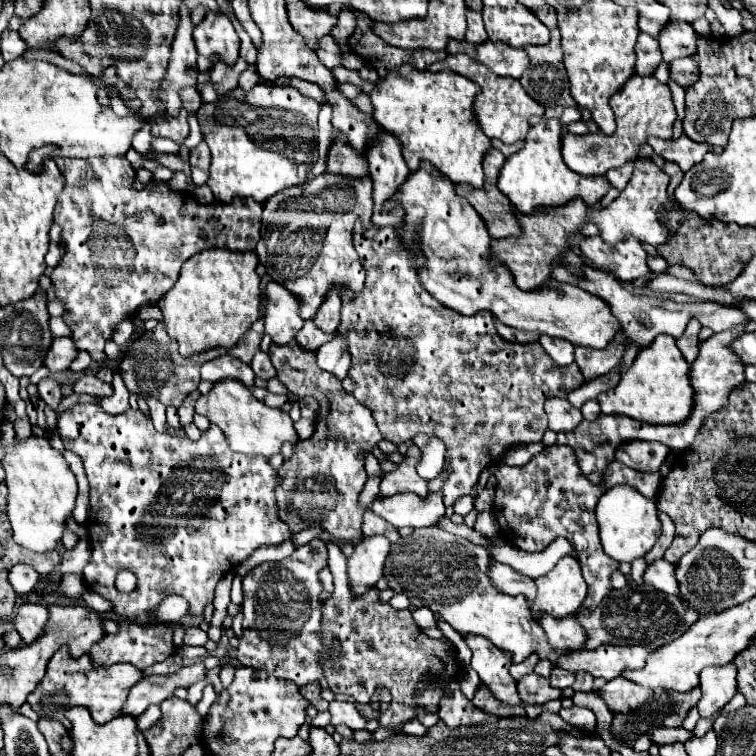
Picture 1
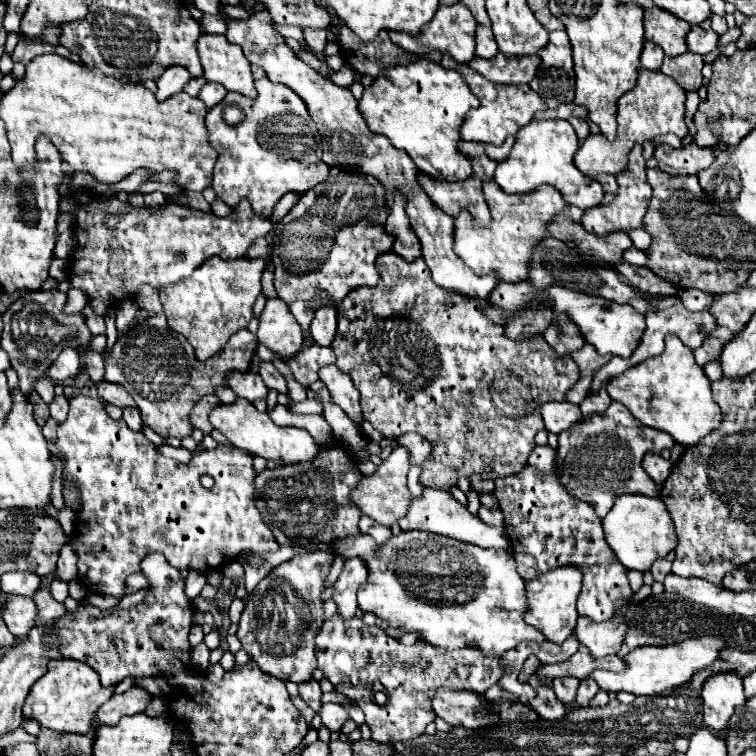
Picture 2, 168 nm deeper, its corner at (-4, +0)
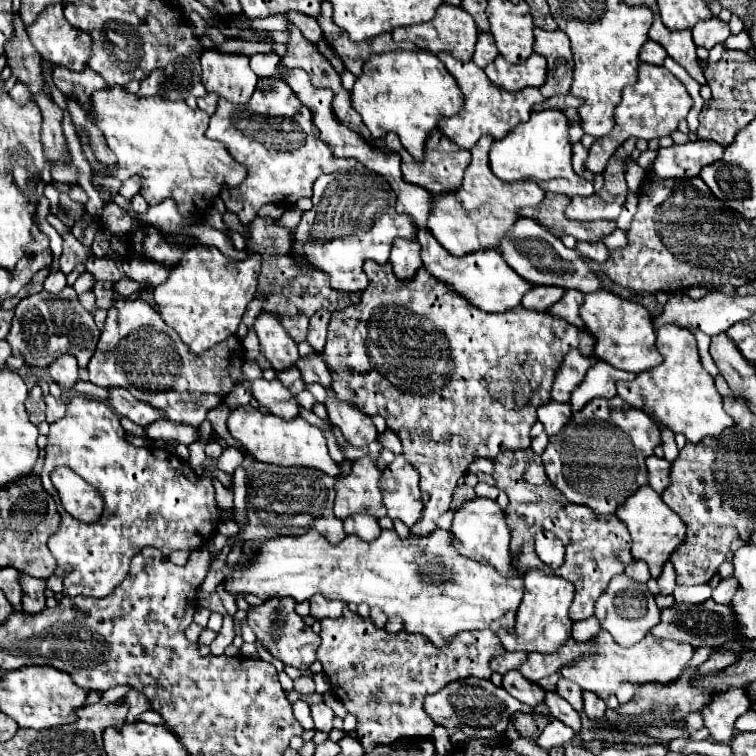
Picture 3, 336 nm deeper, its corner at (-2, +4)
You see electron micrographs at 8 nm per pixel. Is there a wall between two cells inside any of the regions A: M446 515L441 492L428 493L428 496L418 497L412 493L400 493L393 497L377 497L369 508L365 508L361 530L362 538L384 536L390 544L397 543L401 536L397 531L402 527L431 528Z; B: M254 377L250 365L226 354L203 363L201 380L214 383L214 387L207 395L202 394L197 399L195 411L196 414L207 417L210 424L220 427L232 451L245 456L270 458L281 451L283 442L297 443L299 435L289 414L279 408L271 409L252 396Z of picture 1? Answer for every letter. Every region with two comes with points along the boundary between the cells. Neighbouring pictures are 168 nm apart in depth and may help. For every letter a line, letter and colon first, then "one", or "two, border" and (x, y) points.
A: two, border (370, 507), (373, 512), (397, 529)
B: two, border (214, 384), (222, 379), (236, 379), (250, 389)

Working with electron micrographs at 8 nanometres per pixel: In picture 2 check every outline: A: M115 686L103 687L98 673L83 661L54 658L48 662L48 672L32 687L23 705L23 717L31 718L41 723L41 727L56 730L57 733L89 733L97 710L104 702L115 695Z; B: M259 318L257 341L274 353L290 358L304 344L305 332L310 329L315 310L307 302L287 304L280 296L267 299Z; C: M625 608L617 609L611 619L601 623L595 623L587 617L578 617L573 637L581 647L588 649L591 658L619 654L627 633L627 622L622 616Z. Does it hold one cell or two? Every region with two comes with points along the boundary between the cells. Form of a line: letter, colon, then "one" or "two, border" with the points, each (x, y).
A: one
B: two, border (289, 305), (289, 310), (300, 326), (303, 336)
C: one

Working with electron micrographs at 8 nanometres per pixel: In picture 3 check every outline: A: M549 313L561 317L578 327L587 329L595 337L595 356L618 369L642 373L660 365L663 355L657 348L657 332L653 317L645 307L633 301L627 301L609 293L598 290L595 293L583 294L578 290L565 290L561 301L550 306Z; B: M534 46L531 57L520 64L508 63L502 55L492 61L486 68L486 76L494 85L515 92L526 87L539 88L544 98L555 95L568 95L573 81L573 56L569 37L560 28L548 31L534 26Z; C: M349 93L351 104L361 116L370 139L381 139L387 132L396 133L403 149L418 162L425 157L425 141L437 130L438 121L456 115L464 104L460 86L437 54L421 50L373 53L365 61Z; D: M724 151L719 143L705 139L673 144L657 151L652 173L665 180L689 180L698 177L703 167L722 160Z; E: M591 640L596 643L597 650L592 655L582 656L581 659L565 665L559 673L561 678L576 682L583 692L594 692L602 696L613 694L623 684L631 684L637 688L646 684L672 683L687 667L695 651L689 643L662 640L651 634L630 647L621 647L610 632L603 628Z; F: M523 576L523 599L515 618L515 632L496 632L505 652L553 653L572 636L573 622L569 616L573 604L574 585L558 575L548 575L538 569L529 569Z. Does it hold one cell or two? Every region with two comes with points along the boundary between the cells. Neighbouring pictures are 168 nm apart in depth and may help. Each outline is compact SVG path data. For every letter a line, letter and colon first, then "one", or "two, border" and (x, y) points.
A: two, border (585, 294), (578, 310), (578, 314), (585, 327)
B: two, border (533, 52), (541, 54), (546, 62), (546, 79), (539, 88)
C: one
D: one
E: one
F: one

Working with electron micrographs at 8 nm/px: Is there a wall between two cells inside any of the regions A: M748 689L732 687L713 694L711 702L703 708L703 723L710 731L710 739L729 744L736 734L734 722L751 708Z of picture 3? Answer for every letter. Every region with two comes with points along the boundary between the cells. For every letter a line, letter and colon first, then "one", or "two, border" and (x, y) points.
A: one

